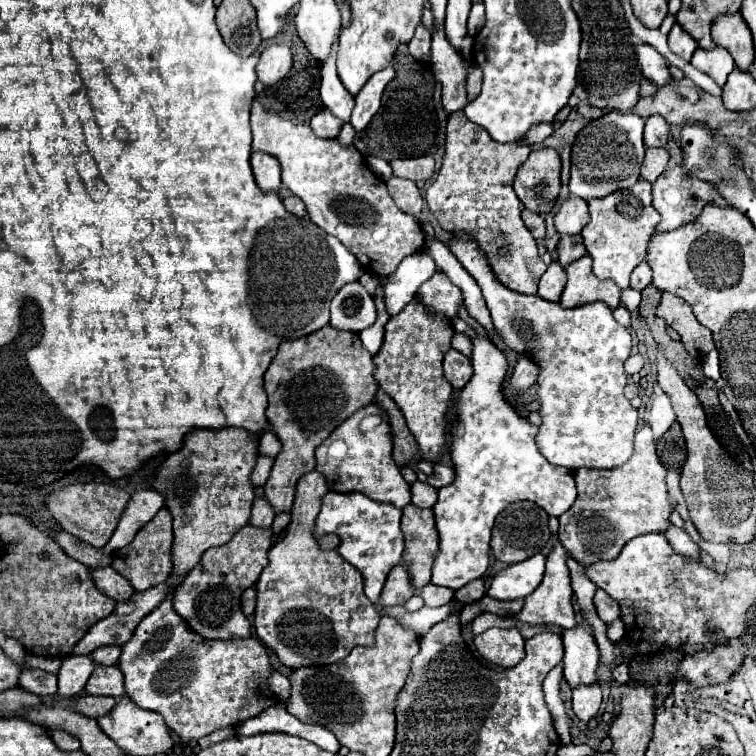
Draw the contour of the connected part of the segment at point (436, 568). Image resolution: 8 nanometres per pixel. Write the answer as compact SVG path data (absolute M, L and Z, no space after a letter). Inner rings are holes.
M459 316L453 320L453 328L459 334L467 334L473 342L473 378L467 382L467 386L459 392L455 400L455 416L461 414L461 420L465 420L465 432L463 436L453 436L451 440L451 462L455 480L439 490L439 500L433 506L435 512L435 524L439 532L439 550L433 564L433 584L445 586L451 590L459 590L461 586L469 584L475 578L481 578L489 566L489 540L491 540L491 528L497 518L497 514L507 508L513 502L519 500L531 500L537 506L541 506L549 516L561 516L571 508L571 504L577 498L575 488L575 476L569 468L559 468L547 462L547 458L539 452L535 444L535 436L539 432L539 426L533 426L527 418L519 416L519 412L513 408L513 404L507 402L503 394L503 382L507 378L507 358L505 354L487 338L479 336L465 320Z

